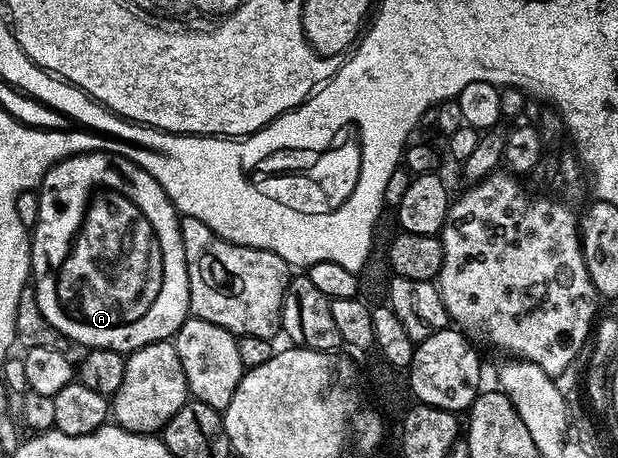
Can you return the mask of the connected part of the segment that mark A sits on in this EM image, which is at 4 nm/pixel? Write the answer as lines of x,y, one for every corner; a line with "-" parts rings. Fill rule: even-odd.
78,153
75,157
57,161
44,175
37,194
40,219
32,227
30,267
36,303
40,303
44,319
48,319
48,323
52,323
52,327
56,327
56,331
61,333
67,342
75,341
78,345
86,345
87,350
111,349
129,355
145,345
173,338
190,313
190,280
182,242
180,214
168,199
164,187
160,187
160,183
156,183
156,179
148,175
148,171
128,159
117,157
114,153

